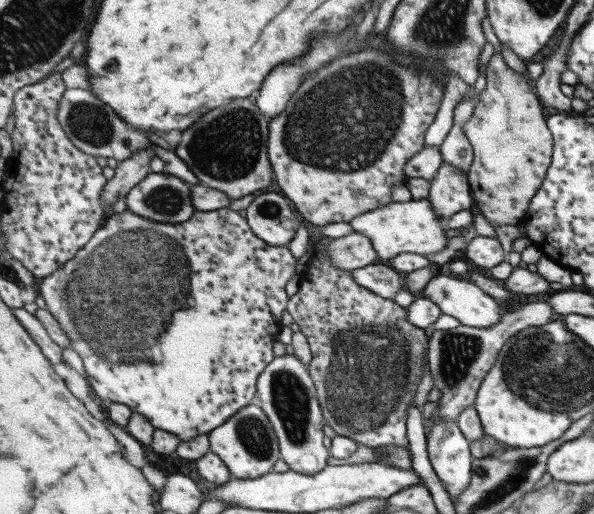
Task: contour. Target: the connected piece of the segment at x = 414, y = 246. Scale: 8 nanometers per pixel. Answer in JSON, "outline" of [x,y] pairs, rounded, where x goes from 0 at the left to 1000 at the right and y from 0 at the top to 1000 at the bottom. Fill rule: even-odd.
{"outline":[[[695,387],[687,393],[658,393],[641,405],[611,414],[591,428],[593,446],[621,461],[631,477],[631,488],[641,504],[657,504],[677,492],[704,492],[709,496],[739,492],[753,481],[753,426],[742,426],[729,411],[726,387]]]}

